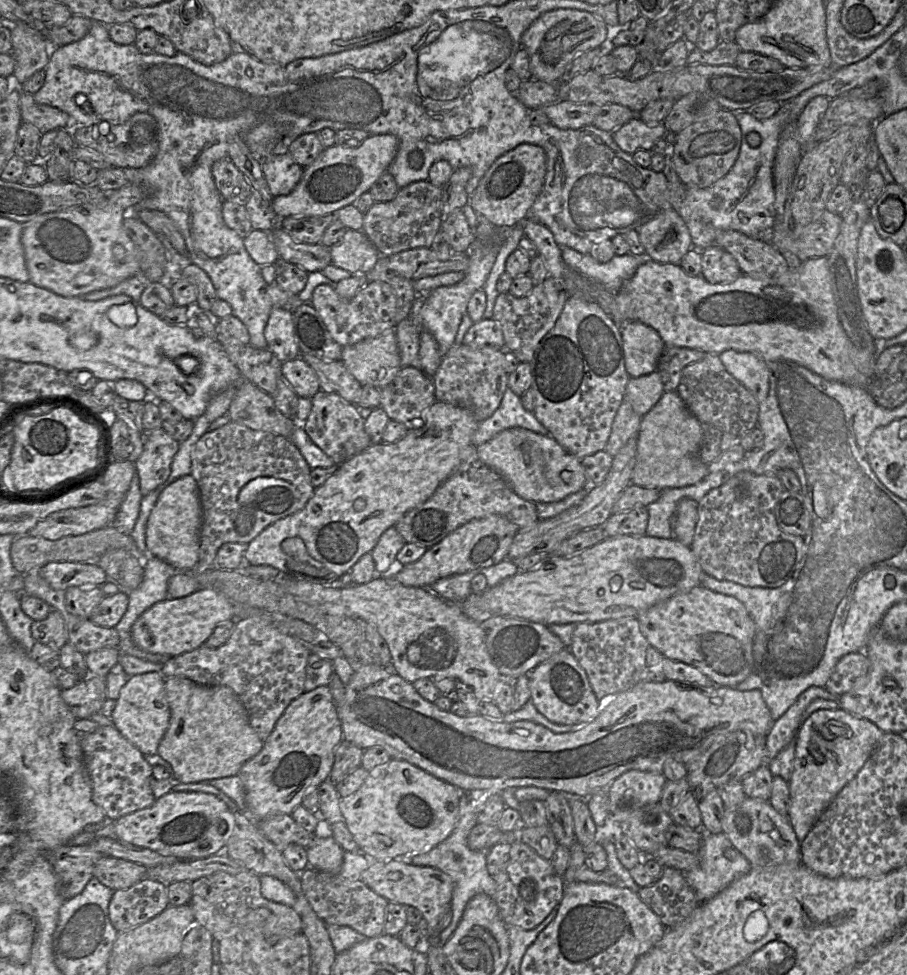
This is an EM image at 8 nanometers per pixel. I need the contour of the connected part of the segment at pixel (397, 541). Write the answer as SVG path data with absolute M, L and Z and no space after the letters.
M395 526L389 527L382 533L371 551L375 563L376 576L394 576L394 569L399 567L396 556L405 543Z

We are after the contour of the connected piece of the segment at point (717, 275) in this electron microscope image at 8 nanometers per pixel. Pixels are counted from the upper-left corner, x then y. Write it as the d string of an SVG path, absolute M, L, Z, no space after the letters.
M718 246L708 247L702 251L703 278L711 284L732 283L743 274L736 259Z

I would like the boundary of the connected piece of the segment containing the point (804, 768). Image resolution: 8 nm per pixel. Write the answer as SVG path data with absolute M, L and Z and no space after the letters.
M841 708L814 711L800 725L789 780L789 821L801 843L822 812L864 766L884 732Z

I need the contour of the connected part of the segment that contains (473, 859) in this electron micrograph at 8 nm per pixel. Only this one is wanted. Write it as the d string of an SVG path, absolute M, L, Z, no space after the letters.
M462 793L458 821L451 834L429 851L416 854L410 859L410 862L414 865L430 866L440 869L447 873L453 880L454 890L450 903L450 909L452 912L451 921L437 937L441 946L452 935L461 920L467 903L476 894L484 893L494 898L496 892L495 880L493 876L489 874L487 869L486 851L472 850L467 845L467 836L476 824L475 797L471 796L470 798L469 794Z

